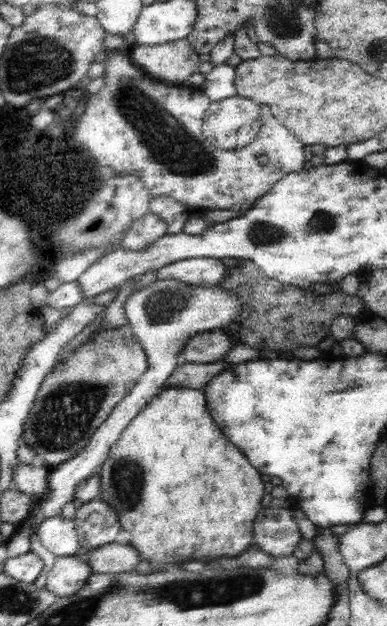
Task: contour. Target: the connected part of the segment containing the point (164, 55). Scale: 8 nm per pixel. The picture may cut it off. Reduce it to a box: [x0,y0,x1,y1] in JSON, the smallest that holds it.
[130,38,201,85]

